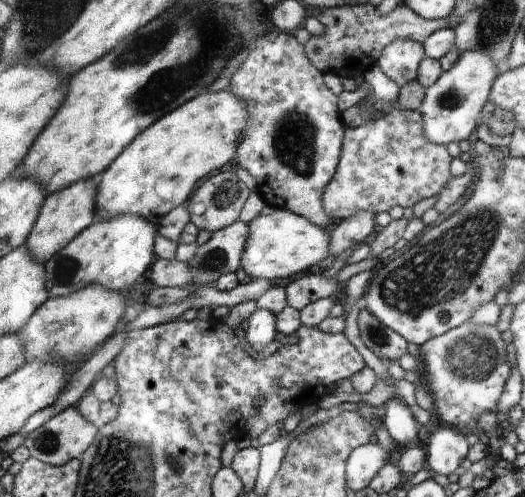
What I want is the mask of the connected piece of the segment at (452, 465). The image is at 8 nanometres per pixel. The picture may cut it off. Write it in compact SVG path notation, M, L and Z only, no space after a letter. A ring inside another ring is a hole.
M437 425L430 433L428 444L423 445L426 452L426 466L433 474L450 475L466 459L469 450L468 441L455 427Z

